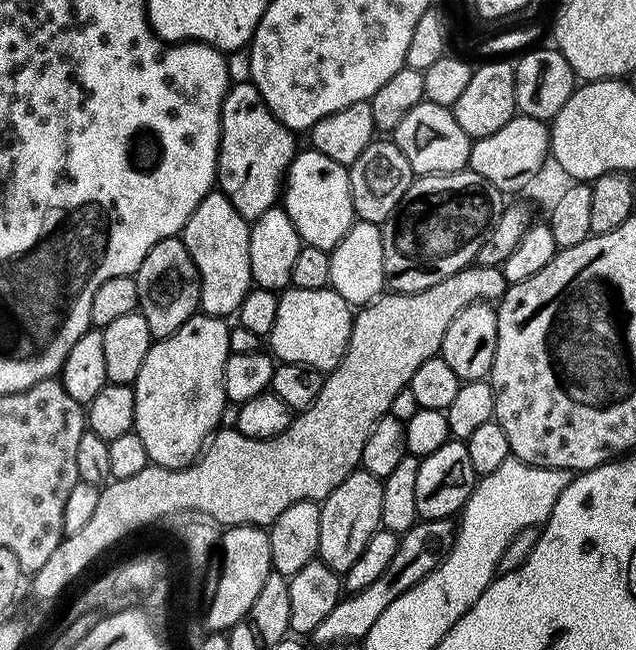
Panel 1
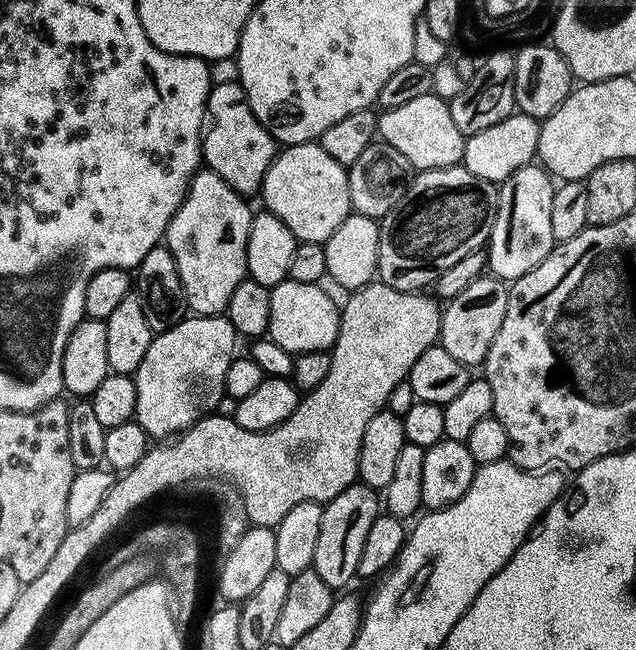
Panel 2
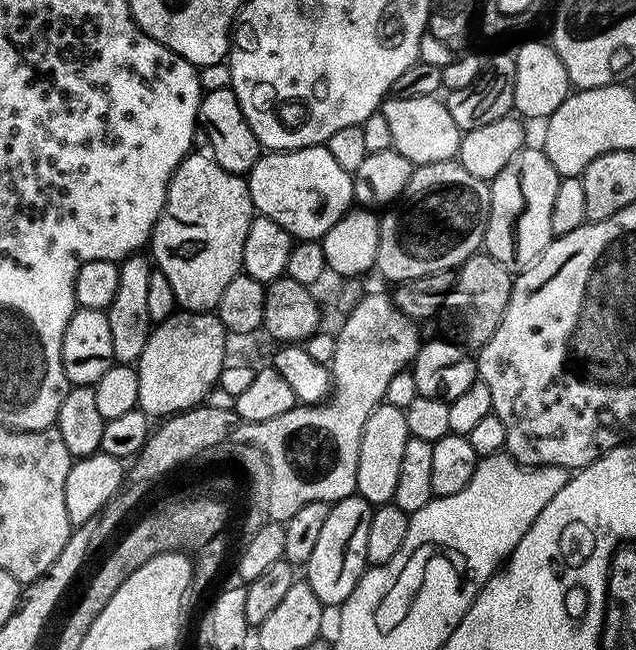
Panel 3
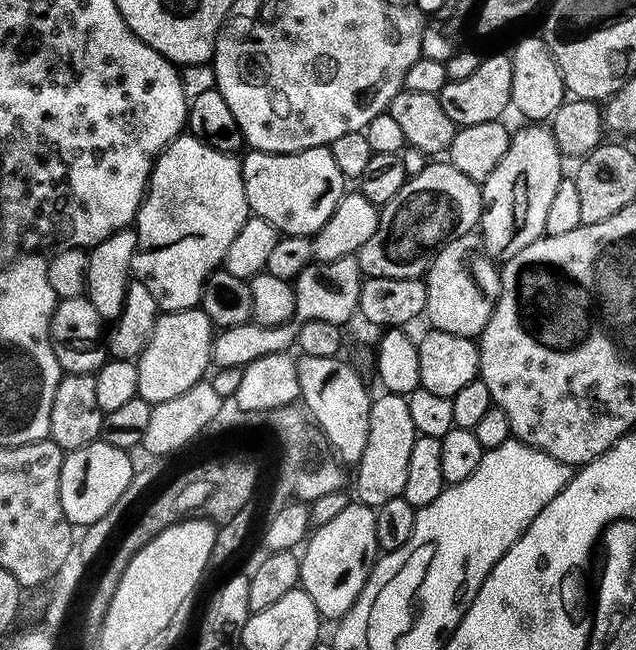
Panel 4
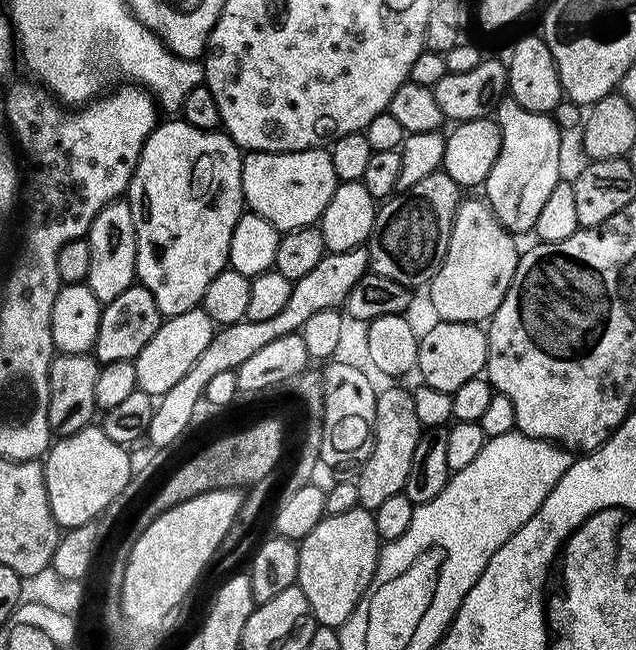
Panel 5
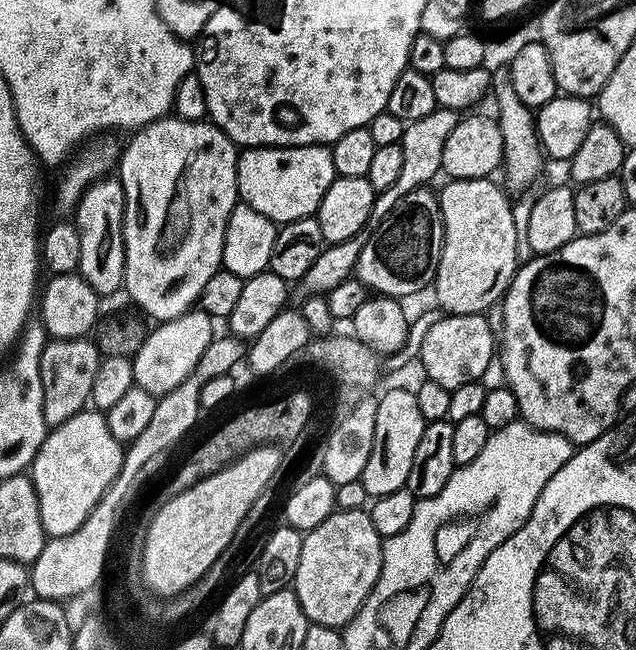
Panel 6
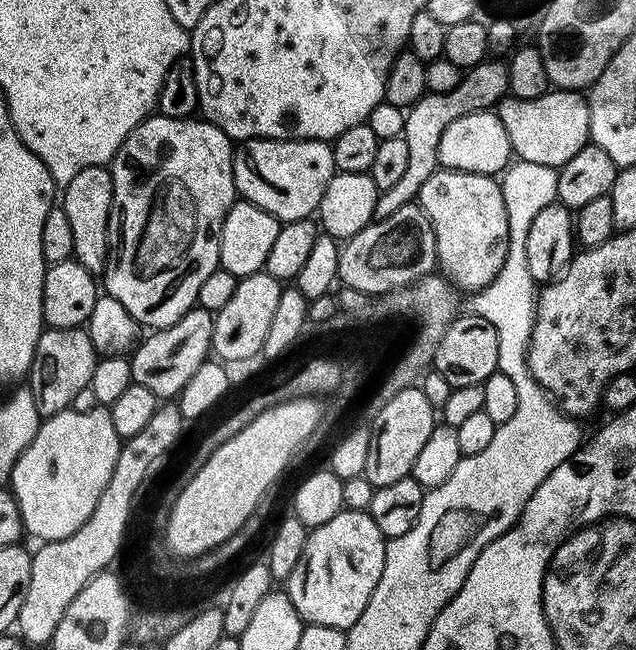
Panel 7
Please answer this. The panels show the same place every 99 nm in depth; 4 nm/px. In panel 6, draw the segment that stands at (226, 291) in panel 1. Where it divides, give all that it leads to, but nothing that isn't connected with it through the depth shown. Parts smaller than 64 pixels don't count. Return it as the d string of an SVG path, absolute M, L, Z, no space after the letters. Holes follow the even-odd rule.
M165 118L146 124L131 133L132 141L120 156L118 179L124 191L124 283L123 291L137 304L135 307L149 321L163 322L178 318L199 301L206 282L222 268L222 246L226 222L236 209L236 157L238 146L224 131L204 120ZM168 207L180 216L184 212L186 230L173 252L160 249L160 235L168 220Z

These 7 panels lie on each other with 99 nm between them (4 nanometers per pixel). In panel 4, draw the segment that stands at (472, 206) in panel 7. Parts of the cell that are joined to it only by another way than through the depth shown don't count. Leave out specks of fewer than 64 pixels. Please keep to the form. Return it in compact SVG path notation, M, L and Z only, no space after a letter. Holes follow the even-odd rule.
M476 256L469 268L452 268L437 282L428 294L427 319L432 319L431 327L448 334L479 337L500 301L500 272L488 256Z

